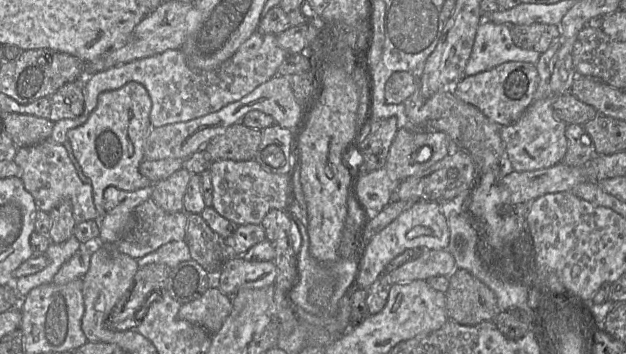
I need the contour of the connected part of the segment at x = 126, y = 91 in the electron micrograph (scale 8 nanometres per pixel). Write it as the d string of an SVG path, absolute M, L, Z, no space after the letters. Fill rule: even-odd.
M131 81L116 90L104 91L99 94L97 106L92 111L87 121L67 132L73 154L77 159L84 174L90 179L93 193L93 202L97 211L96 221L100 222L105 217L103 194L107 187L112 186L124 191L135 191L152 185L152 182L141 175L139 165L144 160L144 143L151 130L149 115L152 101L147 89L138 82Z

